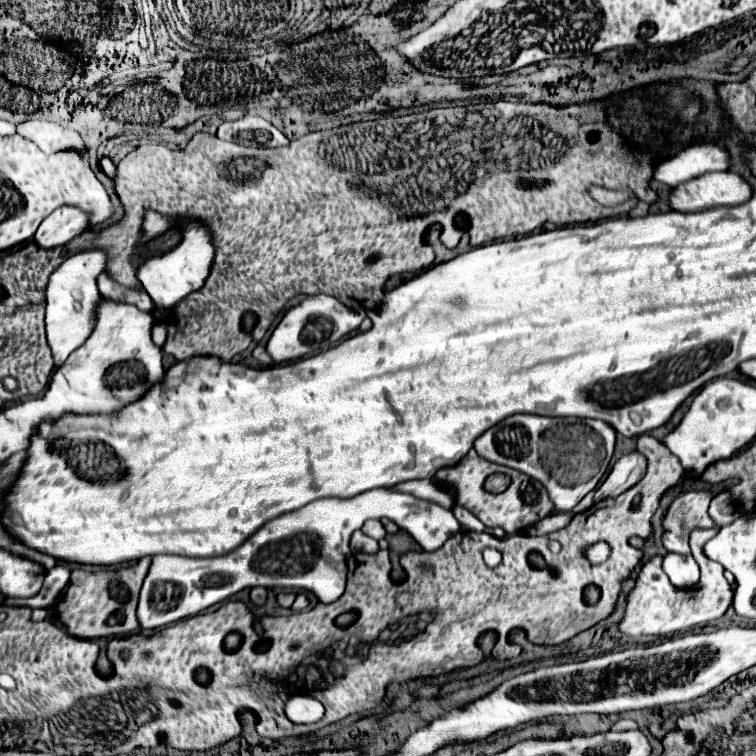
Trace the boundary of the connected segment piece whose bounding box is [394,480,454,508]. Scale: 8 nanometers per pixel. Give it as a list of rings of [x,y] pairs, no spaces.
[[[408,480],[408,482],[396,484],[394,490],[402,490],[402,492],[408,492],[408,494],[414,494],[418,498],[430,500],[430,502],[438,502],[438,504],[442,504],[446,508],[452,508],[452,504],[454,504],[450,492],[446,492],[444,488],[440,488],[432,480],[412,480],[412,482]]]

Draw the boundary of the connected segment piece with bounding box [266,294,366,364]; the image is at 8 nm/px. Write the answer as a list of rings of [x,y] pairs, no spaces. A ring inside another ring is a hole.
[[[328,294],[308,296],[304,302],[300,302],[298,306],[290,308],[284,314],[282,320],[272,332],[266,350],[274,358],[274,362],[278,362],[278,364],[280,362],[294,362],[294,360],[300,360],[304,356],[324,352],[332,344],[336,344],[338,340],[348,336],[350,332],[358,330],[364,316],[366,316],[364,310],[358,310],[358,312],[350,310],[334,296],[328,296]]]

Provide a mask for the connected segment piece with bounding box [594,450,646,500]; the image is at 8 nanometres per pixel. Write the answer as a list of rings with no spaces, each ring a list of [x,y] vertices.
[[[634,450],[634,454],[622,456],[614,464],[614,468],[608,474],[608,478],[604,480],[604,484],[596,490],[594,498],[604,500],[604,498],[620,496],[622,492],[636,486],[636,482],[640,482],[640,476],[644,476],[644,472],[646,472],[646,460],[644,460],[644,456],[640,456],[638,450]]]

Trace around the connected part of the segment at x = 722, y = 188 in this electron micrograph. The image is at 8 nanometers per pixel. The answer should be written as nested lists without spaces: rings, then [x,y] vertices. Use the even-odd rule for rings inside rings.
[[[706,172],[704,176],[678,184],[670,192],[670,208],[678,212],[696,212],[696,210],[708,210],[714,206],[738,206],[750,200],[750,196],[752,196],[752,188],[742,176],[734,172]]]

